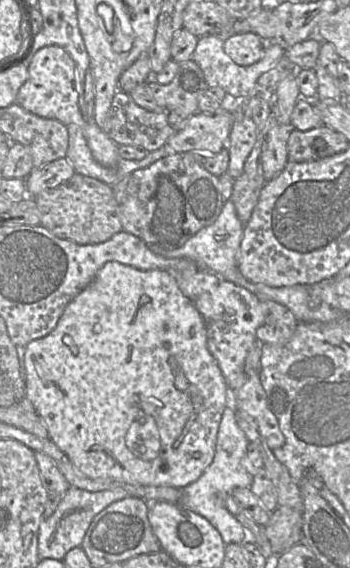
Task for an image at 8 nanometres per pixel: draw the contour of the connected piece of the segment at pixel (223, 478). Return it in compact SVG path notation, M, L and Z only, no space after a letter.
M235 404L226 406L218 428L212 463L198 480L181 489L180 499L177 503L180 507L207 519L218 530L226 545L255 542L254 534L242 526L226 508L227 495L235 488L249 488L254 478L241 465L249 442L237 422L237 412L238 408Z

